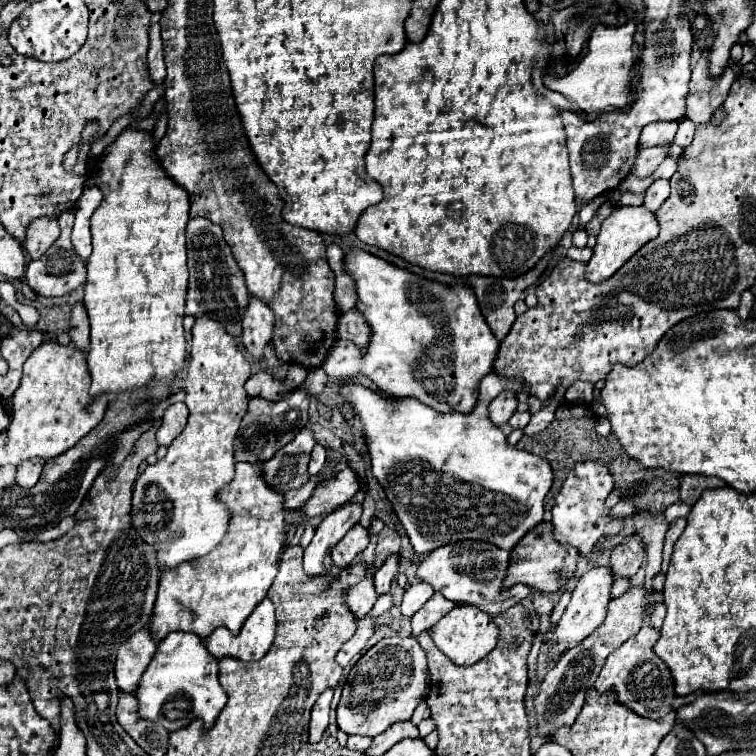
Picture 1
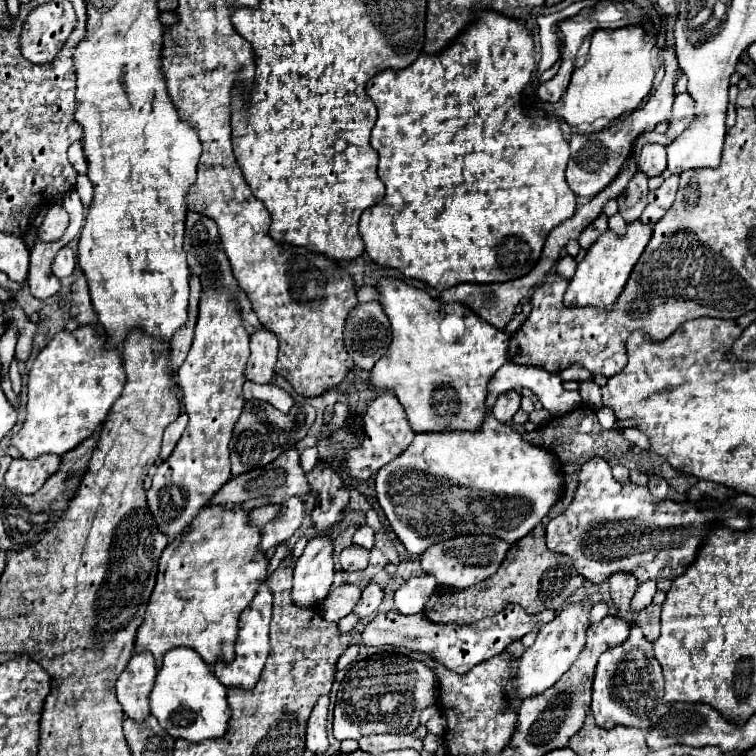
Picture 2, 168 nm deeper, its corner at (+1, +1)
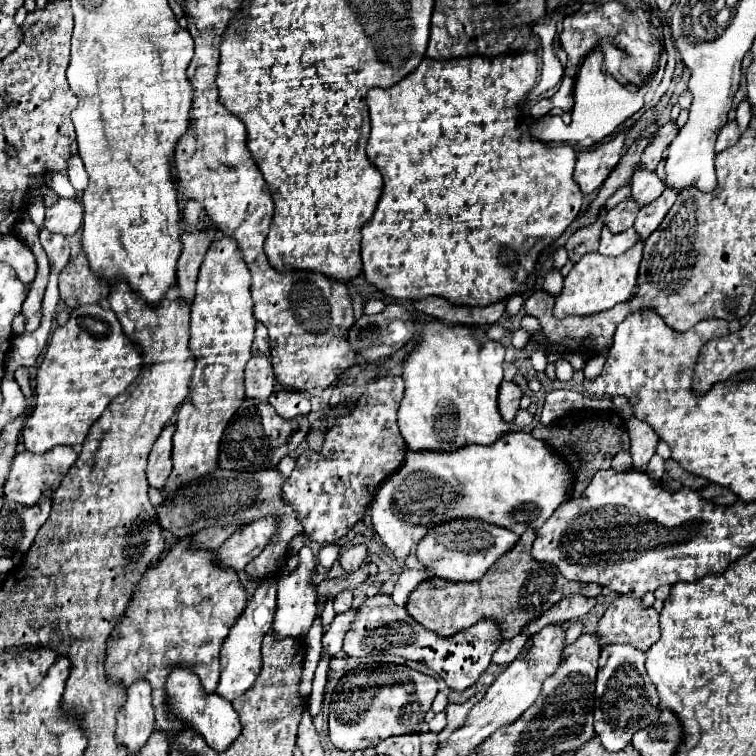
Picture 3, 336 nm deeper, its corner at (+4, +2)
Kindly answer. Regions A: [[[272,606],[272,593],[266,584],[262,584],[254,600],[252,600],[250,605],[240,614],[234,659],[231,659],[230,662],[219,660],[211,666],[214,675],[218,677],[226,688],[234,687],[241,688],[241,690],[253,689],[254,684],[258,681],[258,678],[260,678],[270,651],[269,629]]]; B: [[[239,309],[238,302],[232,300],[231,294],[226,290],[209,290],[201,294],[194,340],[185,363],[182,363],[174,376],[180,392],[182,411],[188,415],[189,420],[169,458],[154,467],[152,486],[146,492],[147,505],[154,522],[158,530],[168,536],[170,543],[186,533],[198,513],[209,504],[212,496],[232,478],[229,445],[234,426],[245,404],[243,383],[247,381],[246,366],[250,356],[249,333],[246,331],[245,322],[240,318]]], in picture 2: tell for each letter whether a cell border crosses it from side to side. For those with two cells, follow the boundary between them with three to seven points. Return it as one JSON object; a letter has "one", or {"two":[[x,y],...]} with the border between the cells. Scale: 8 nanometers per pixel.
{"A":"one","B":"one"}

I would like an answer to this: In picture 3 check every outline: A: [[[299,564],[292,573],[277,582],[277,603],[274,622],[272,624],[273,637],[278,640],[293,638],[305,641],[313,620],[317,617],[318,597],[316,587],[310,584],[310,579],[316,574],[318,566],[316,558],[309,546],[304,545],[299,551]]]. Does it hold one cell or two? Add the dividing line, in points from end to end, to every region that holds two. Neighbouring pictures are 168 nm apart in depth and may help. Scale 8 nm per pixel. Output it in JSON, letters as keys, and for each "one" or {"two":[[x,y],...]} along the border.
{"A":"one"}

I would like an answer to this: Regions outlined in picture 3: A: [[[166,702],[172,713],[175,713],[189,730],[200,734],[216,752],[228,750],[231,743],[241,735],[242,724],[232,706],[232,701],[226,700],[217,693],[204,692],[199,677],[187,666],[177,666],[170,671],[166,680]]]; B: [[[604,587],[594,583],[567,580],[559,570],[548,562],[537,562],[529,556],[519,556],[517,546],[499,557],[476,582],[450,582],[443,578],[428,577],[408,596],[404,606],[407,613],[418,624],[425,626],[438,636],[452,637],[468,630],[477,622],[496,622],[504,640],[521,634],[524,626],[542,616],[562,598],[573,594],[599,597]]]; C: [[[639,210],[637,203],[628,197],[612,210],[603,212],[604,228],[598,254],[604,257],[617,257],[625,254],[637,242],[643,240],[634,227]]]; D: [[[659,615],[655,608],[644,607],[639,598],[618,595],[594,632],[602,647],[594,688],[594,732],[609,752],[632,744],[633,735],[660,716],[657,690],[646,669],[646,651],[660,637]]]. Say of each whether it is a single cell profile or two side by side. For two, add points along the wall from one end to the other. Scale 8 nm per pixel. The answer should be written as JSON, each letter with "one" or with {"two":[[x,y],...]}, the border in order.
{"A":"one","B":"one","C":{"two":[[604,226],[612,233],[619,233],[624,229],[633,227]]},"D":{"two":[[602,647],[610,643],[627,643],[632,644],[645,653]]}}

